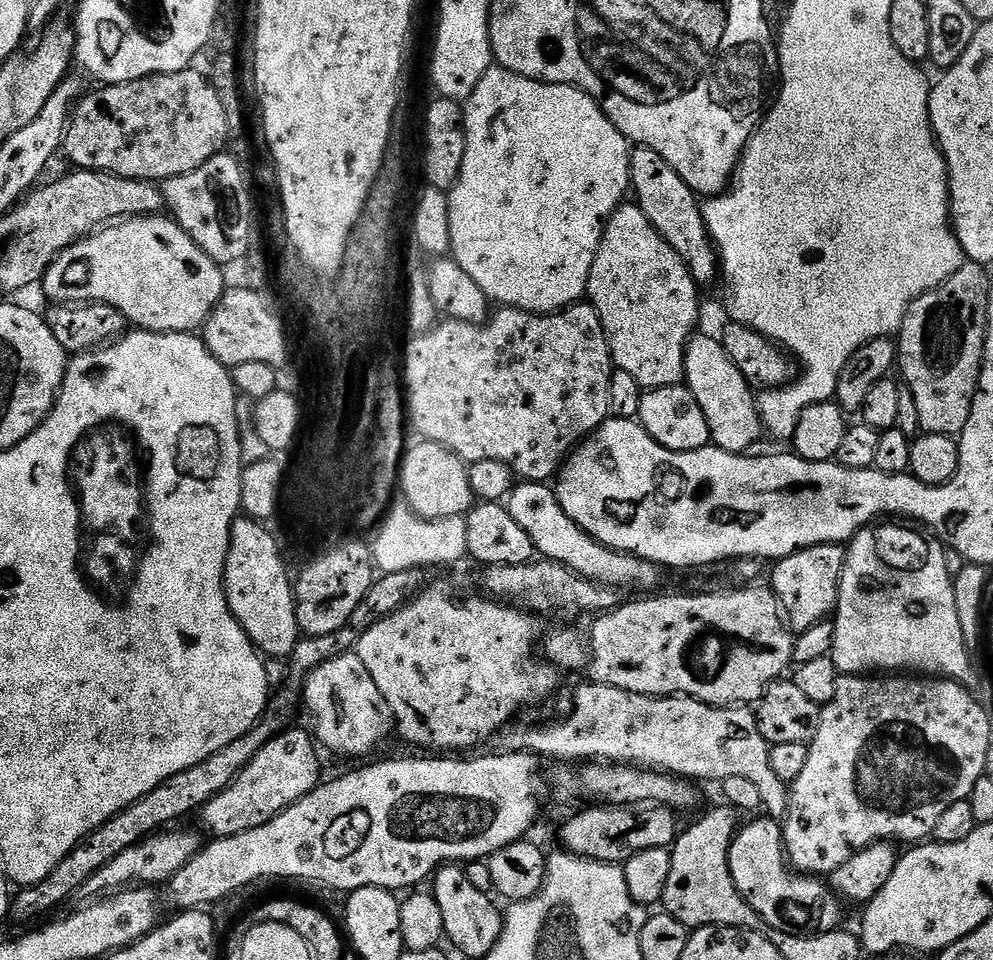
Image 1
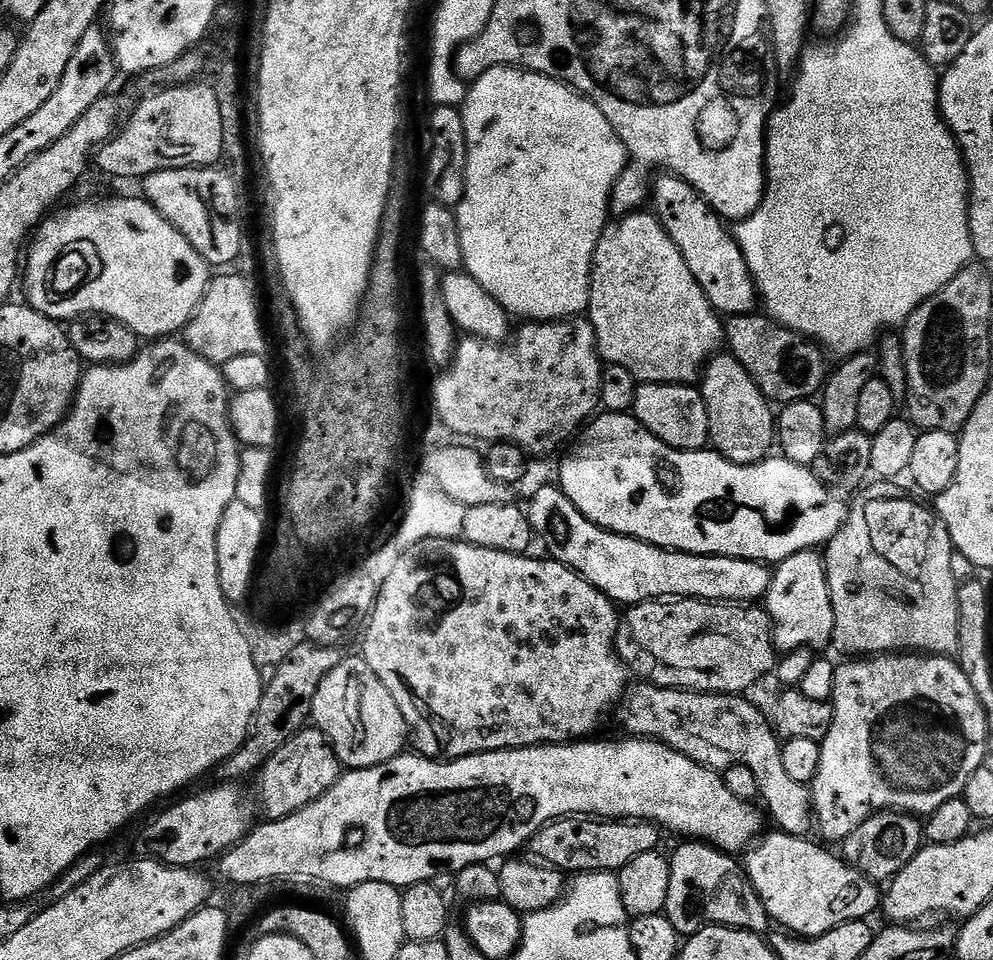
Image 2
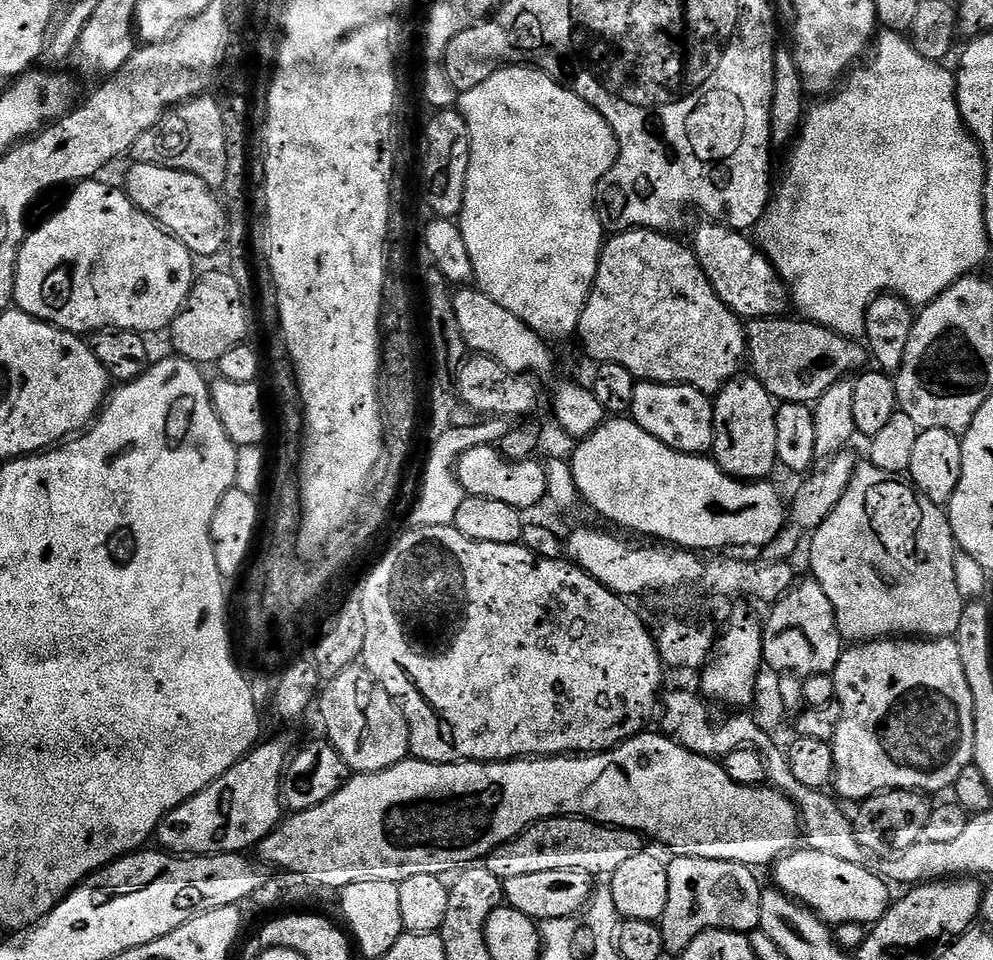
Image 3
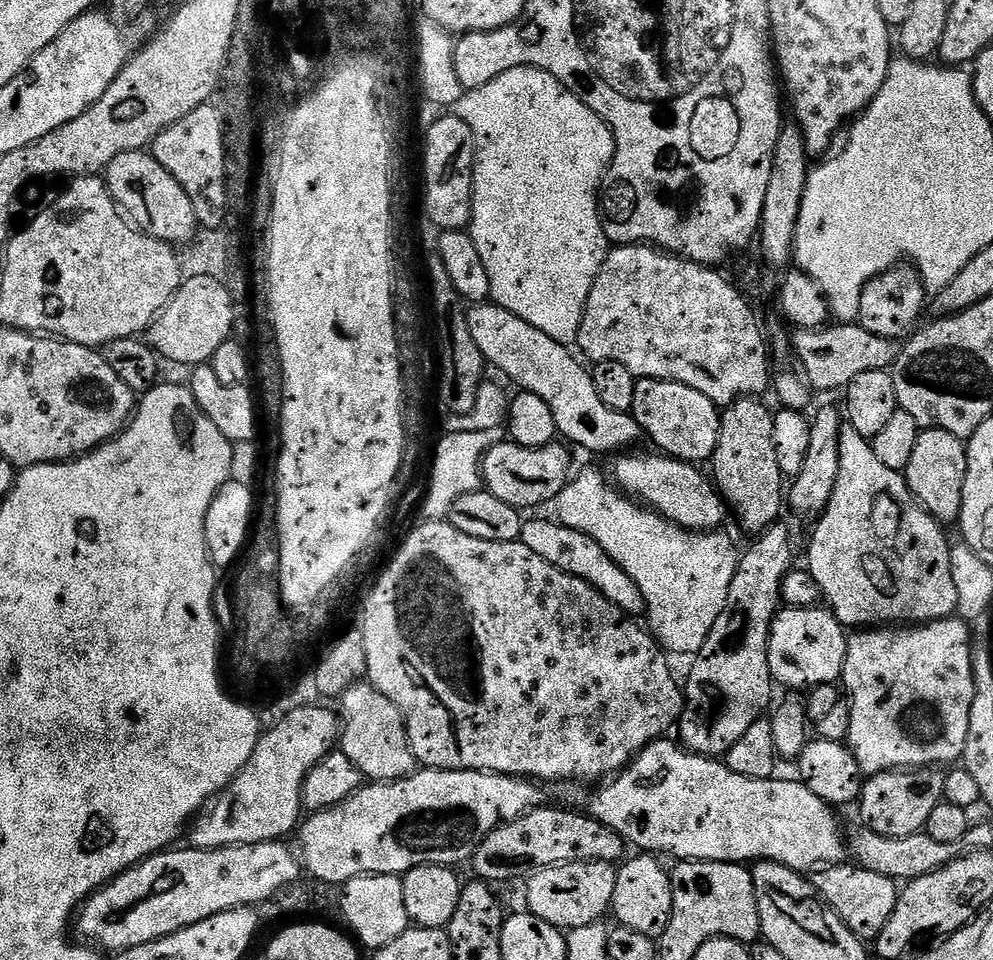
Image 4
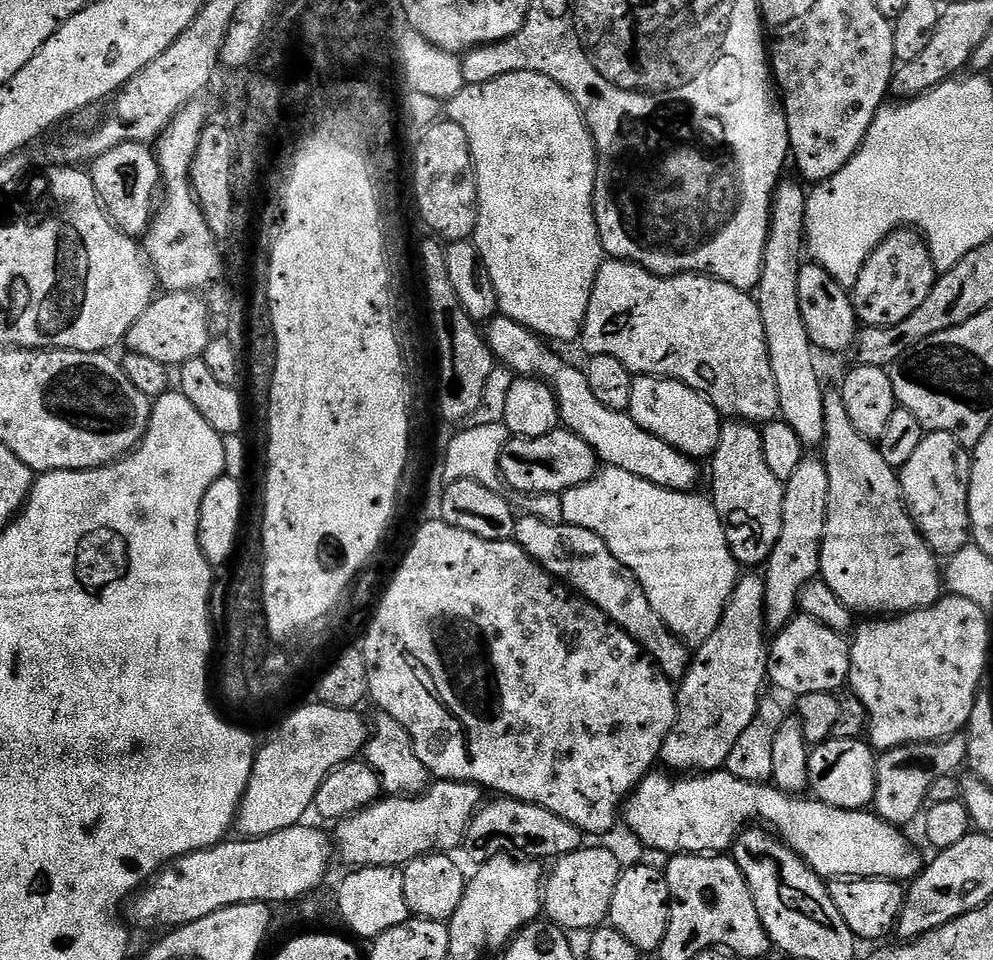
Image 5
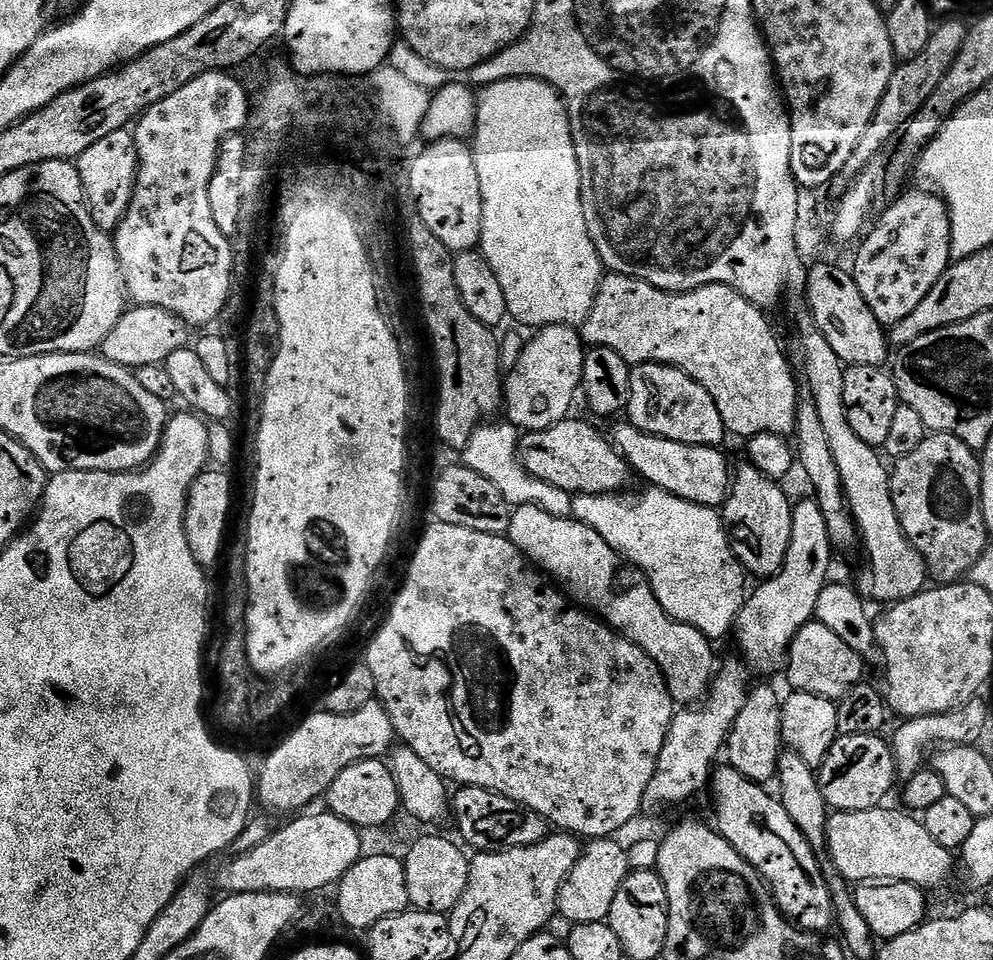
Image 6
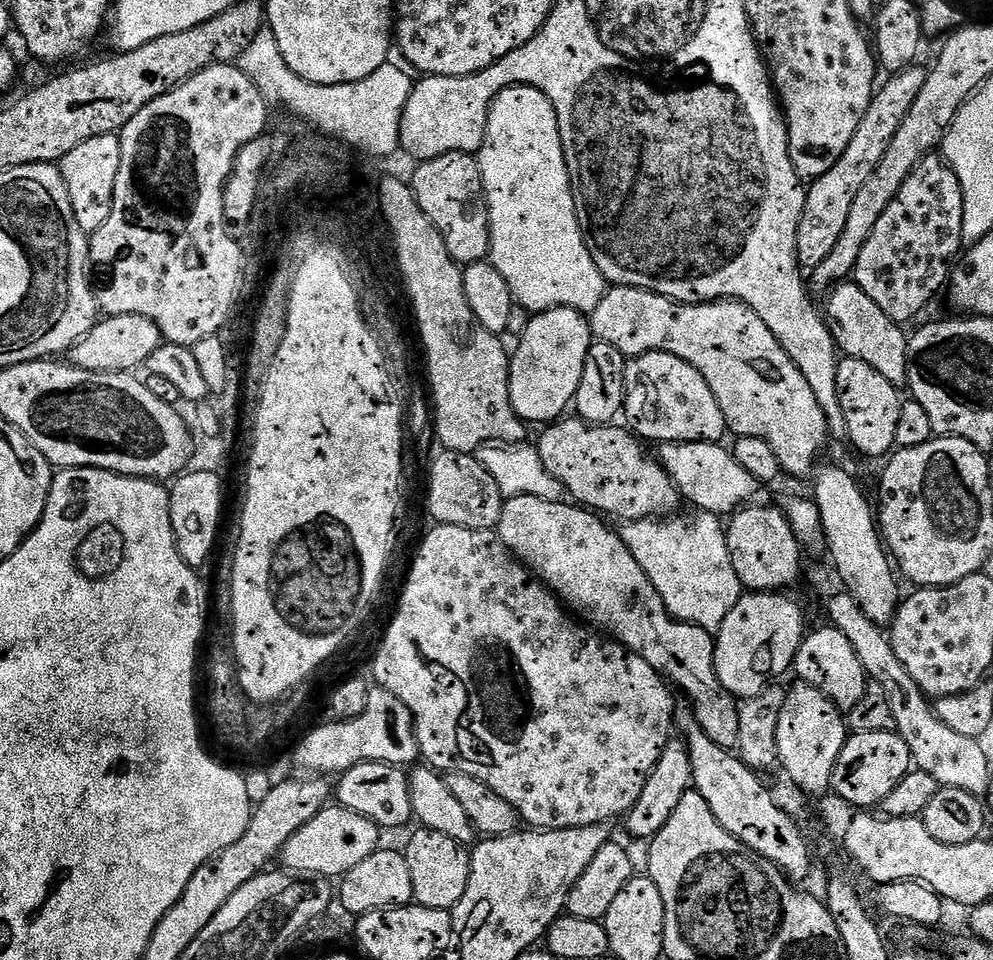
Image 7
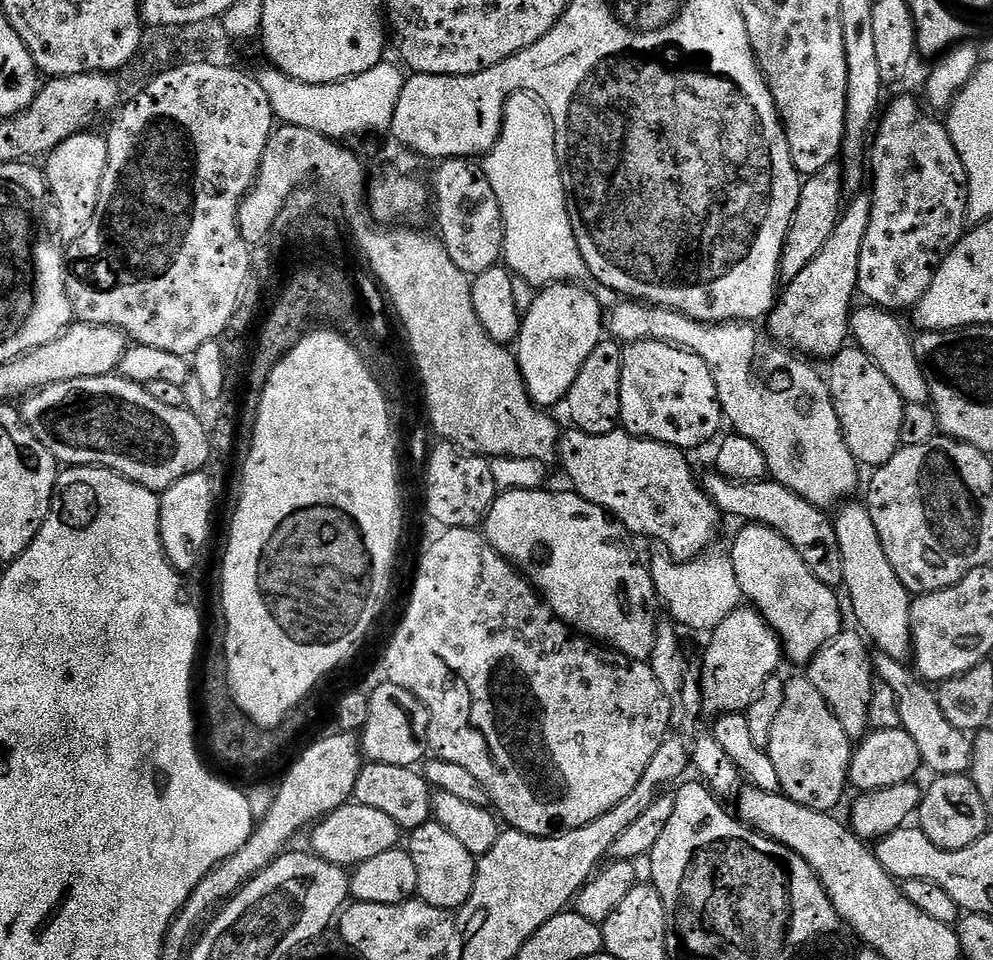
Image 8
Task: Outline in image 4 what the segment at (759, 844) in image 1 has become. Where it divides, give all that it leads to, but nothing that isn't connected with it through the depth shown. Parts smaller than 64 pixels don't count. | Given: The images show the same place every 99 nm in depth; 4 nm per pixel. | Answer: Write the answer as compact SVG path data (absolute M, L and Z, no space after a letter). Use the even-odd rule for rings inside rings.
M842 863L817 871L814 876L816 891L854 935L865 942L875 941L876 935L884 929L886 922L890 922L890 914L894 914L896 909L897 881L859 866L848 867L847 863Z

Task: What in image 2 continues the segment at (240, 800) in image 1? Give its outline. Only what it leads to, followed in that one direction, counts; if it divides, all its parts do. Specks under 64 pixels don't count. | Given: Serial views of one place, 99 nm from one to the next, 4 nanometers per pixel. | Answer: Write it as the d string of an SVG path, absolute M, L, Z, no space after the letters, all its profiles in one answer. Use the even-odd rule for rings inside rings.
M315 726L305 727L290 742L286 742L273 754L255 777L258 808L265 812L268 820L281 820L308 804L313 804L326 794L342 775L340 759L328 744L328 740Z

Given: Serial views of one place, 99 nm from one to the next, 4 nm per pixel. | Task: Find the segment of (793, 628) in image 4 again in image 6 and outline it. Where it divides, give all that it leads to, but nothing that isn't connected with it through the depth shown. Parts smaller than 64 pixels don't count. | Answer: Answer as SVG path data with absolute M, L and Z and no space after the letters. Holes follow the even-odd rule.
M810 623L802 626L794 638L794 642L788 647L786 657L786 669L788 668L788 680L796 690L811 690L828 700L839 701L855 684L861 683L864 676L865 661L834 630L818 623Z

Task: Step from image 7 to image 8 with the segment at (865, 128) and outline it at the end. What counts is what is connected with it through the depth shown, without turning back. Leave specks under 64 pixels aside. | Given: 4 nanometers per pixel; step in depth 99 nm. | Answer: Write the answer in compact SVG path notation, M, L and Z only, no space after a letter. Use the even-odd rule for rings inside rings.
M839 163L827 164L822 166L822 170L818 170L801 183L798 206L794 210L790 230L786 234L786 242L782 246L779 278L781 285L794 282L794 278L798 278L798 274L802 274L802 270L806 270L806 266L810 266L810 262L814 262L814 258L818 258L818 253L821 252L822 246L826 246L830 234L834 234L842 211L843 177L844 169Z

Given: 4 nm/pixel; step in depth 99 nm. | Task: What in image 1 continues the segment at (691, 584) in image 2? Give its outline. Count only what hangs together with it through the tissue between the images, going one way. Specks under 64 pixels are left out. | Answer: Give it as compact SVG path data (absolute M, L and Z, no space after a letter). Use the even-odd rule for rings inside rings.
M517 483L506 497L506 507L510 518L514 518L514 522L518 522L518 526L522 526L522 530L526 530L526 534L530 534L530 542L534 542L537 553L543 559L557 560L559 564L564 564L567 568L571 568L573 572L585 576L587 580L596 580L599 584L610 584L620 590L625 590L624 588L659 589L656 587L660 584L661 565L651 564L649 560L631 556L629 552L619 552L613 548L608 548L590 534L586 534L586 530L582 530L582 526L578 526L578 522L574 522L574 518L570 518L570 514L566 514L566 510L562 510L555 491L547 483Z

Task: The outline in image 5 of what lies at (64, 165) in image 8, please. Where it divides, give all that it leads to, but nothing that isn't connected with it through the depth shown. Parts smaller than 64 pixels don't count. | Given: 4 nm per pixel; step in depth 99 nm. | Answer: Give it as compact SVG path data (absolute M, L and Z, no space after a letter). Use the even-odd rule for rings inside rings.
M148 144L114 146L112 150L106 150L106 154L92 161L90 175L100 205L108 213L109 220L126 235L133 238L143 237L154 219L158 189L161 187L160 167L155 151Z

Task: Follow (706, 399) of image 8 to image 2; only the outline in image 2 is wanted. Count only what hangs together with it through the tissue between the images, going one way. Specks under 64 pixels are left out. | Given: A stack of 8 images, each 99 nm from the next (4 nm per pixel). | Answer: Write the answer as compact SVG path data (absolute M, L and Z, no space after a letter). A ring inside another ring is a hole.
M640 384L636 389L631 415L636 417L643 428L650 430L654 438L680 452L698 452L709 447L710 414L706 414L706 402L699 387L690 384Z

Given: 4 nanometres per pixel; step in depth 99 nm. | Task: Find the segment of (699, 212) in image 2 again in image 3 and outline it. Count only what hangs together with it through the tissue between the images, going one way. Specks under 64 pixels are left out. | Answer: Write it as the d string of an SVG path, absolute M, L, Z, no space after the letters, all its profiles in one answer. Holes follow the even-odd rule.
M703 222L690 239L690 247L698 258L714 294L726 302L735 316L741 318L780 318L790 308L790 289L767 256L743 231L730 230L727 224Z

